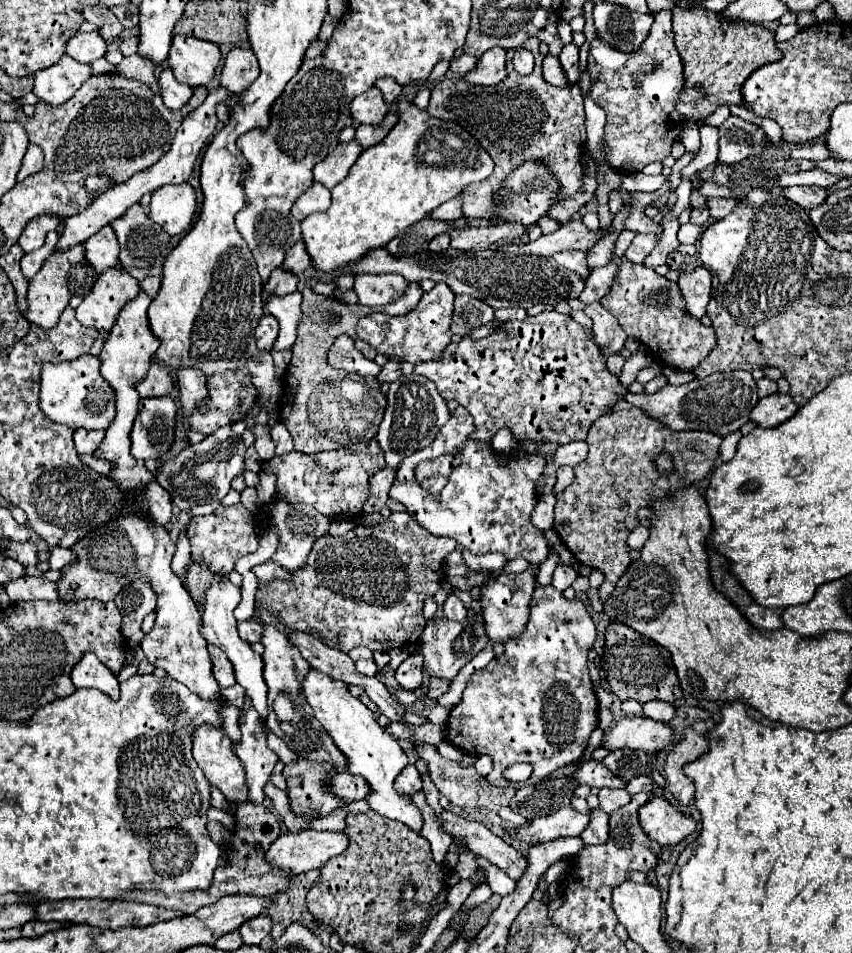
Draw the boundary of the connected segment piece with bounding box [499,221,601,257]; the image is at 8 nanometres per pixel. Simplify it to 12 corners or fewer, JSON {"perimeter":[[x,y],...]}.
{"perimeter":[[583,221],[499,251],[551,257],[561,249],[589,251],[601,239]]}

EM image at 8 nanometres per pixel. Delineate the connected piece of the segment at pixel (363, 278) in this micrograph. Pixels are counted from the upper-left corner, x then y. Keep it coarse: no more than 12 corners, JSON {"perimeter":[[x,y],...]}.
{"perimeter":[[357,275],[353,291],[361,305],[397,301],[407,281],[401,275]]}

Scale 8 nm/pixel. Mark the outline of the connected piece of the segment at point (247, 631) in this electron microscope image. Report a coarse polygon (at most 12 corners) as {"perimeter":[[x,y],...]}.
{"perimeter":[[249,619],[237,623],[239,635],[249,643],[261,641],[263,625]]}

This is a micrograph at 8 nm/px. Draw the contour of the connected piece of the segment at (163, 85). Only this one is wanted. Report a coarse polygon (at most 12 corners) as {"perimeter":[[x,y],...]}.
{"perimeter":[[173,71],[159,75],[161,97],[169,109],[181,109],[191,87],[179,83]]}

